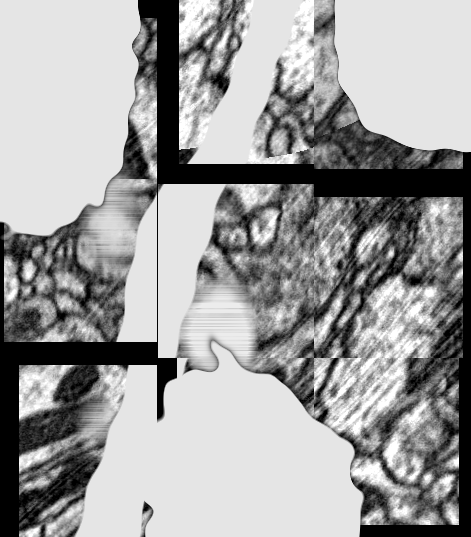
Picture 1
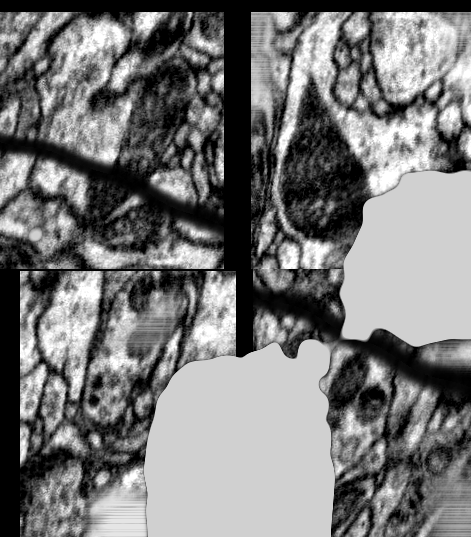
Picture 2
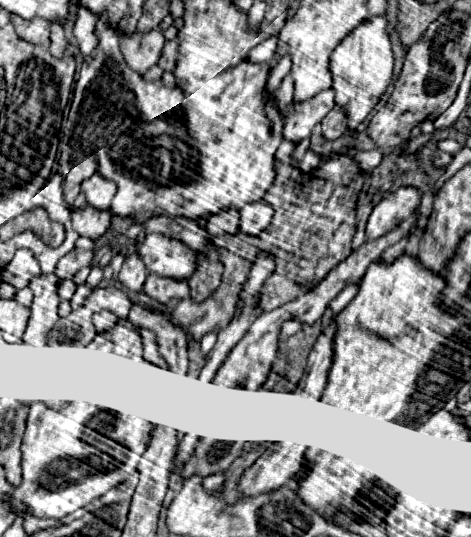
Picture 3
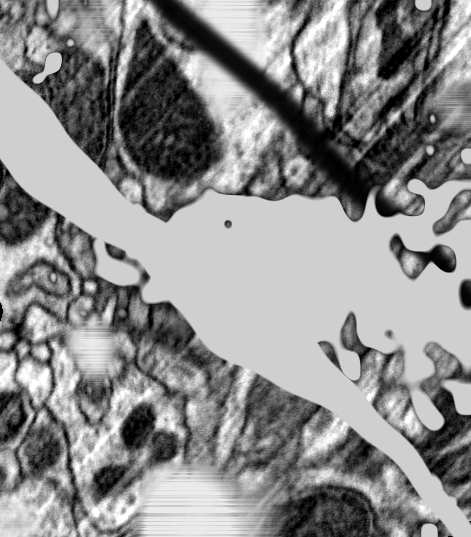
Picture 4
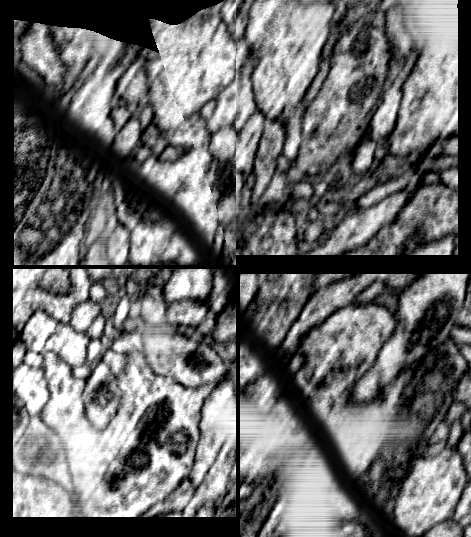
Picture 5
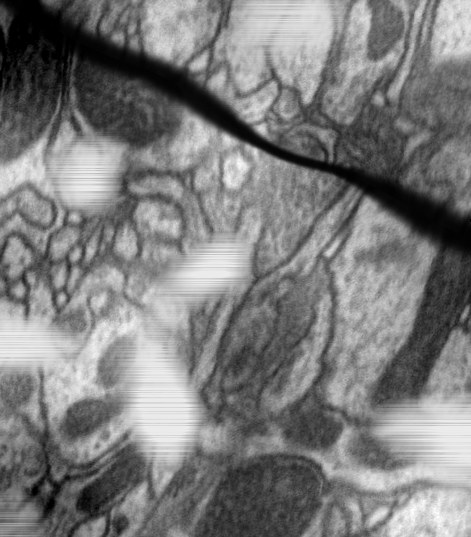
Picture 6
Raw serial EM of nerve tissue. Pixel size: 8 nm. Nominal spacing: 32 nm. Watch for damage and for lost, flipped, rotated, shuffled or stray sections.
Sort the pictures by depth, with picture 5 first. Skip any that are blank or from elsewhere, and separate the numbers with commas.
5, 2, 4, 6, 3, 1

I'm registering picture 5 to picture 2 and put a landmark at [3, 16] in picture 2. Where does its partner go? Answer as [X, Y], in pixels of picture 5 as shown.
[260, 315]

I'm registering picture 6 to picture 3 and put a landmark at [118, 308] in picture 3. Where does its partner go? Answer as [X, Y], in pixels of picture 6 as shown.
[115, 288]

